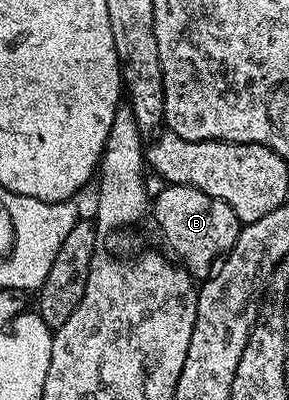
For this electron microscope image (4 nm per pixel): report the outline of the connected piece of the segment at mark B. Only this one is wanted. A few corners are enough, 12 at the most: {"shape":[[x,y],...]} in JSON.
{"shape":[[165,184],[151,218],[164,249],[209,277],[243,224],[223,200]]}

